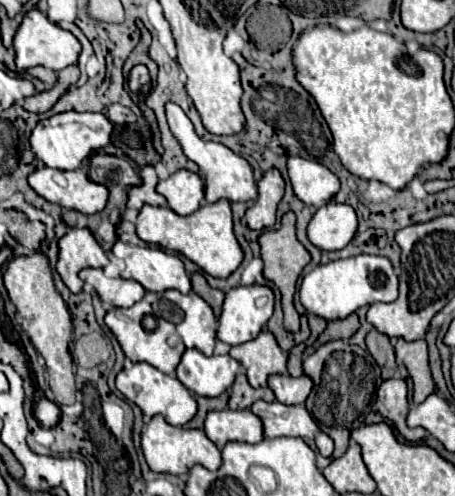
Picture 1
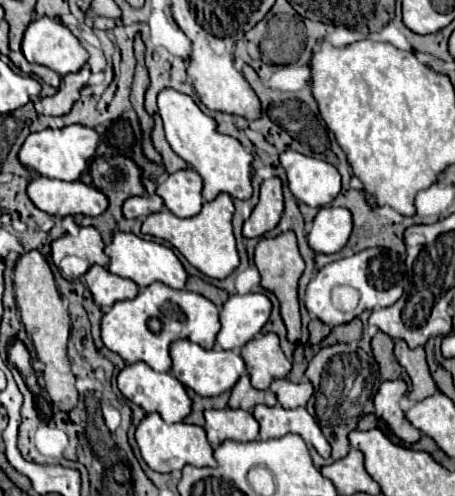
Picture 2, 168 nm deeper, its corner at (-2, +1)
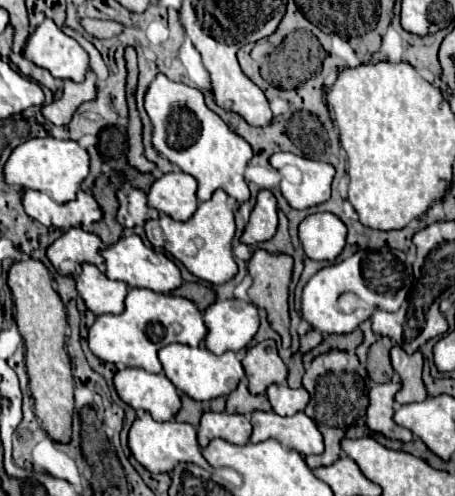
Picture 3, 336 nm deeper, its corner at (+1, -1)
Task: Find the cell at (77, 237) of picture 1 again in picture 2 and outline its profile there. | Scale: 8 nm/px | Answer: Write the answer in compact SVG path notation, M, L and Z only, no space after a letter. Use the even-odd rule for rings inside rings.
M80 227L80 233L76 237L64 235L56 241L52 241L52 261L54 265L60 265L60 261L66 255L76 255L82 259L88 259L90 266L108 265L108 255L104 253L104 243L100 233L94 227Z

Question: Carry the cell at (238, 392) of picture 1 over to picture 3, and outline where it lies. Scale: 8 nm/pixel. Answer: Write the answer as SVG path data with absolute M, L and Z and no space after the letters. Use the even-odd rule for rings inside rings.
M243 379L239 387L227 395L227 413L251 415L253 411L271 411L271 405L265 395L251 395L247 381Z

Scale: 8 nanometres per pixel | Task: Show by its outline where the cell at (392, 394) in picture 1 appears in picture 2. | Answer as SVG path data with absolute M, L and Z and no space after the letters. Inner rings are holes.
M402 379L384 381L374 395L376 415L388 423L388 427L406 443L416 443L420 439L420 431L406 419L400 409L400 399L406 393L406 383Z

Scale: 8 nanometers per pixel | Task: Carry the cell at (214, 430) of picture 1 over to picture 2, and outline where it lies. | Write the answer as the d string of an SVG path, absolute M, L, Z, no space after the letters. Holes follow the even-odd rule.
M210 409L204 413L206 417L206 435L212 447L232 439L232 441L256 441L258 439L258 421L250 411L244 409Z

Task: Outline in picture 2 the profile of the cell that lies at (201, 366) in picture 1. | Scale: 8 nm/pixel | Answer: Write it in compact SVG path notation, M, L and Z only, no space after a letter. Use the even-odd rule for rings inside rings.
M182 339L182 341L174 341L170 347L170 355L172 355L172 373L174 377L184 385L194 389L198 395L202 397L216 397L224 391L230 391L238 377L246 371L242 357L238 355L238 351L224 351L220 347L216 349L202 349L200 345Z

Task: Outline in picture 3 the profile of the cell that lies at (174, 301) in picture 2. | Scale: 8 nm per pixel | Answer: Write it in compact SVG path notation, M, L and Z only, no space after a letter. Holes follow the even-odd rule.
M131 289L125 299L125 311L119 315L101 315L89 329L89 349L101 361L113 363L117 369L139 367L149 373L161 373L163 367L157 359L157 351L169 343L183 343L199 347L207 335L201 311L185 297L173 297L155 293L149 289ZM159 323L163 329L161 341L151 339L149 329Z

